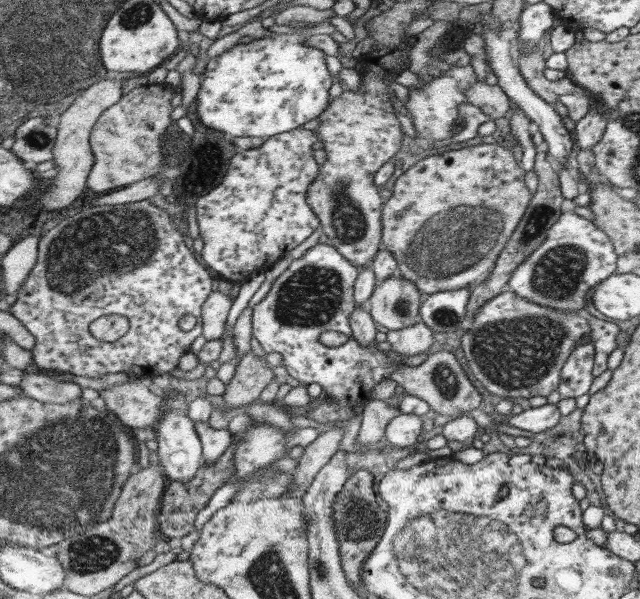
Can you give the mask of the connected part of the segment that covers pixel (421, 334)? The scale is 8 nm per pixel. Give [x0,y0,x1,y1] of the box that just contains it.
[386,321,433,358]

